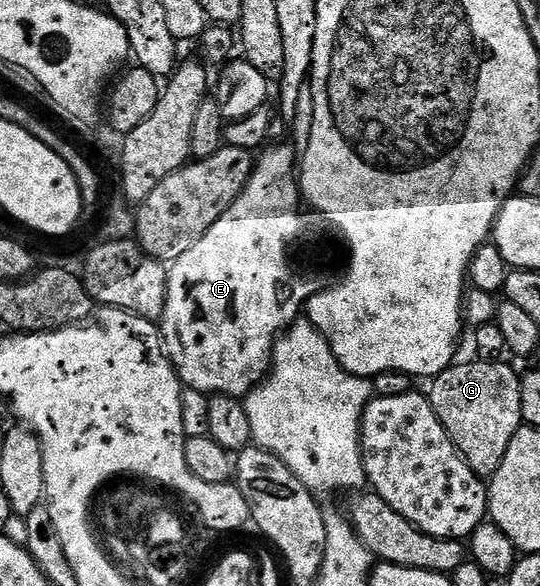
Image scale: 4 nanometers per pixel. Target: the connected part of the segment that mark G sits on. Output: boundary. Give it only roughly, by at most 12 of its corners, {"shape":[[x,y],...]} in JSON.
{"shape":[[454,362],[427,395],[457,452],[491,478],[523,427],[511,365]]}

